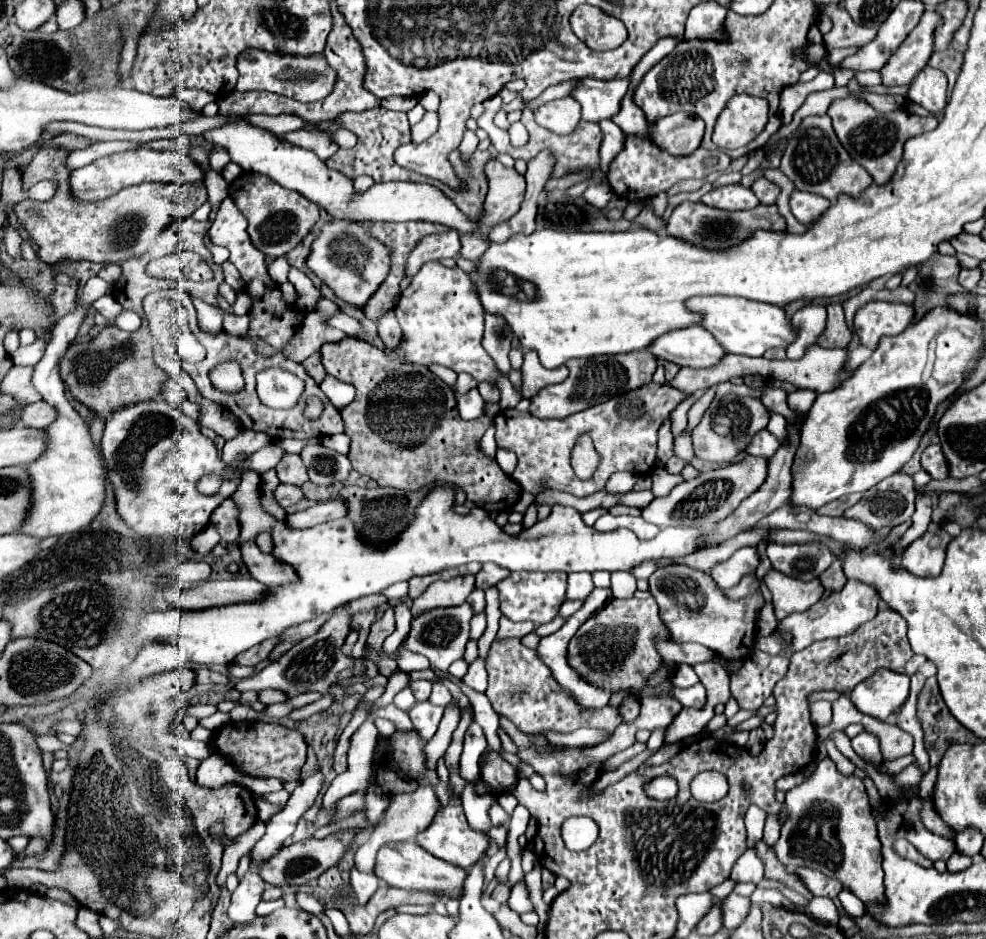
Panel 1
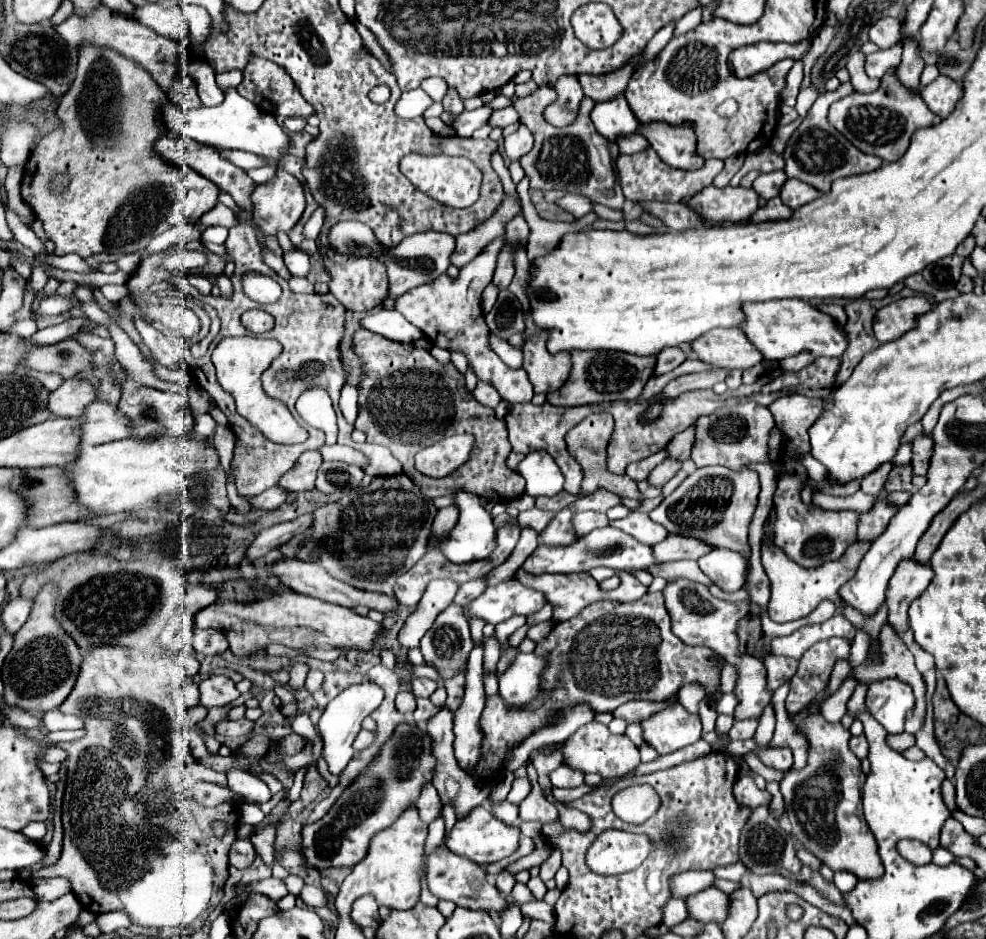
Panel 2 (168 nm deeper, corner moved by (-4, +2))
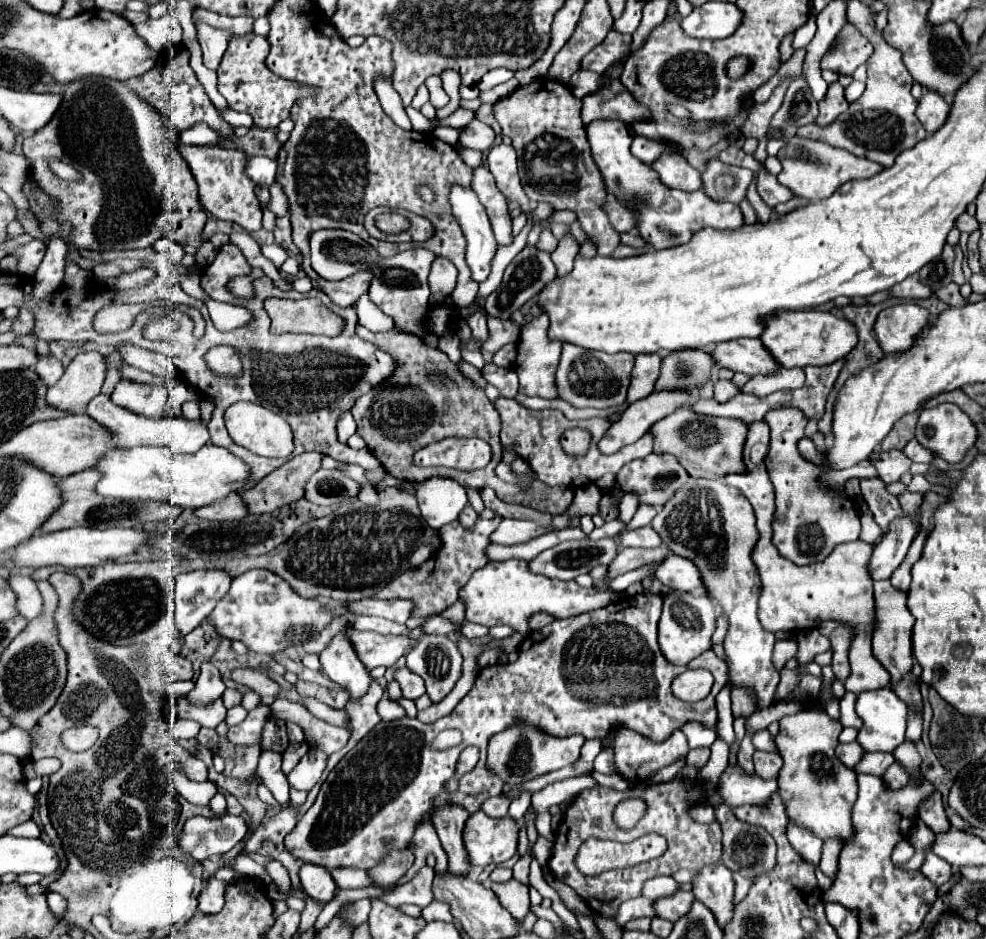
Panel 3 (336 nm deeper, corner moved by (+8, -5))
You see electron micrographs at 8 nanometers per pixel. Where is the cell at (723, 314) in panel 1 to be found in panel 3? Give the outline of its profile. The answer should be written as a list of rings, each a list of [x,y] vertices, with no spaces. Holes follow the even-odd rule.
[[[781,311],[781,319],[777,323],[769,323],[765,327],[765,335],[761,335],[761,341],[765,341],[765,347],[771,351],[771,355],[781,363],[781,367],[793,369],[793,367],[807,367],[807,365],[829,365],[837,359],[843,359],[859,341],[857,327],[839,315],[833,315],[829,311]]]

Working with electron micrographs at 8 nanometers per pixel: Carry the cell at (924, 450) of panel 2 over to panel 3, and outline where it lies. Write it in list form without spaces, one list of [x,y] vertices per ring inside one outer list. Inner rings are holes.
[[[873,451],[873,455],[869,457],[873,467],[877,469],[877,477],[883,483],[891,483],[891,481],[899,481],[899,477],[903,473],[909,471],[911,467],[911,459],[903,453],[903,451]]]

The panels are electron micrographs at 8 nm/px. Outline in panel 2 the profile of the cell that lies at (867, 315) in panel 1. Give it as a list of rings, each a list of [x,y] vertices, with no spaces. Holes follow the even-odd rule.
[[[911,296],[901,298],[897,302],[891,302],[877,310],[873,318],[873,332],[875,338],[883,342],[891,342],[905,334],[909,328],[913,328],[913,320],[919,314],[925,314],[931,310],[931,302],[925,296]]]

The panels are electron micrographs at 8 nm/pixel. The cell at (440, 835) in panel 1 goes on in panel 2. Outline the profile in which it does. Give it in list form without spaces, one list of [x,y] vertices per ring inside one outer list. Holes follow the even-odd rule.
[[[479,806],[479,808],[473,808],[465,818],[459,818],[455,822],[455,826],[451,828],[451,832],[447,832],[445,836],[445,846],[463,856],[463,858],[469,858],[477,864],[491,864],[491,862],[497,862],[509,854],[513,854],[519,846],[519,828],[515,826],[507,826],[507,824],[501,824],[487,806]]]

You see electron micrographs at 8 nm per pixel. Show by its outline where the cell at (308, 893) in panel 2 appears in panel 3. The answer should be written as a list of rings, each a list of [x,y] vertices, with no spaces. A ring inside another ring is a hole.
[[[269,861],[269,863],[265,865],[265,871],[267,871],[267,875],[271,877],[271,881],[279,885],[279,891],[281,891],[281,893],[287,893],[287,891],[291,889],[287,869],[285,869],[279,861]]]

